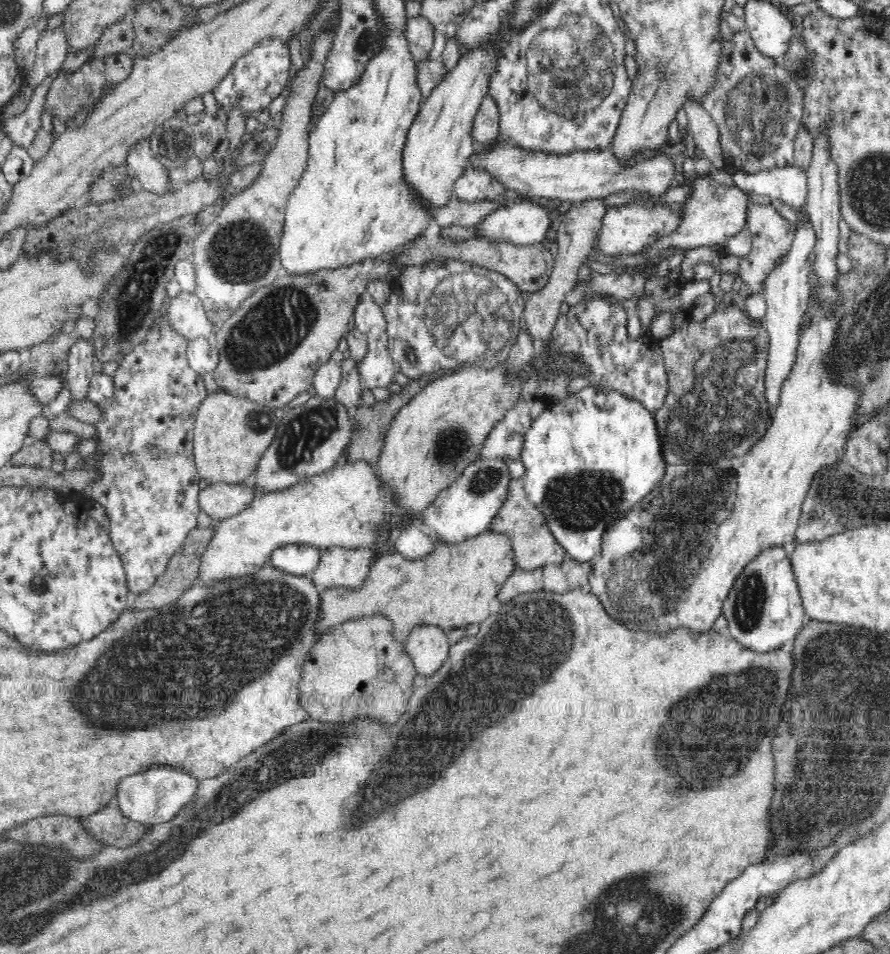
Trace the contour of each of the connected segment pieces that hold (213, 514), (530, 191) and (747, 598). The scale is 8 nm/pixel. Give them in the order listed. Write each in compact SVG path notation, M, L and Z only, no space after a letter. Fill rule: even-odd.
M247 482L240 485L217 483L199 490L197 505L215 522L220 522L242 512L251 503L254 494L254 489Z
M502 144L492 152L473 153L468 164L486 167L492 175L496 175L496 179L504 183L506 190L526 195L558 197L565 203L577 203L582 199L604 198L609 194L620 194L628 190L661 195L671 185L679 182L674 166L675 152L671 146L662 146L652 156L638 154L626 161L614 153L612 146L556 154L552 151L528 150L520 146Z
M784 544L764 547L740 571L723 602L721 612L727 620L728 634L752 650L772 650L794 641L808 617L792 561Z

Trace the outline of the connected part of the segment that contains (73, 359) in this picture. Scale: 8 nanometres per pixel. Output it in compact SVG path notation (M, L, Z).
M78 338L68 355L68 371L64 376L67 386L70 389L72 399L86 399L85 392L94 375L95 345L90 338Z

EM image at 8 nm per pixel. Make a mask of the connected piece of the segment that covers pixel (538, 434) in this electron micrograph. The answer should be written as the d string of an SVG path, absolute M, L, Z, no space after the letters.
M588 385L581 390L574 393L569 393L562 399L558 400L542 412L536 420L532 422L530 430L526 434L524 440L524 450L520 460L526 465L526 474L523 480L527 483L526 495L530 501L536 503L536 507L544 513L546 523L550 525L554 537L567 550L568 556L578 561L595 560L601 552L601 538L603 532L608 525L616 522L619 516L623 516L636 505L642 502L642 499L656 489L662 482L666 474L666 461L664 461L664 453L662 453L662 440L660 440L660 433L658 433L658 423L654 413L644 406L644 403L628 397L624 393L614 389L614 387L606 385Z

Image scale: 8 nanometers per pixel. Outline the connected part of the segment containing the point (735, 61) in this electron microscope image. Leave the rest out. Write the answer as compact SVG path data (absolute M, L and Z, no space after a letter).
M734 30L734 34L720 45L719 59L715 68L715 81L703 94L701 103L717 124L719 141L725 165L735 171L758 172L760 169L785 167L793 162L793 142L803 126L804 91L794 83L792 74L784 64L765 57L754 46L747 30Z

